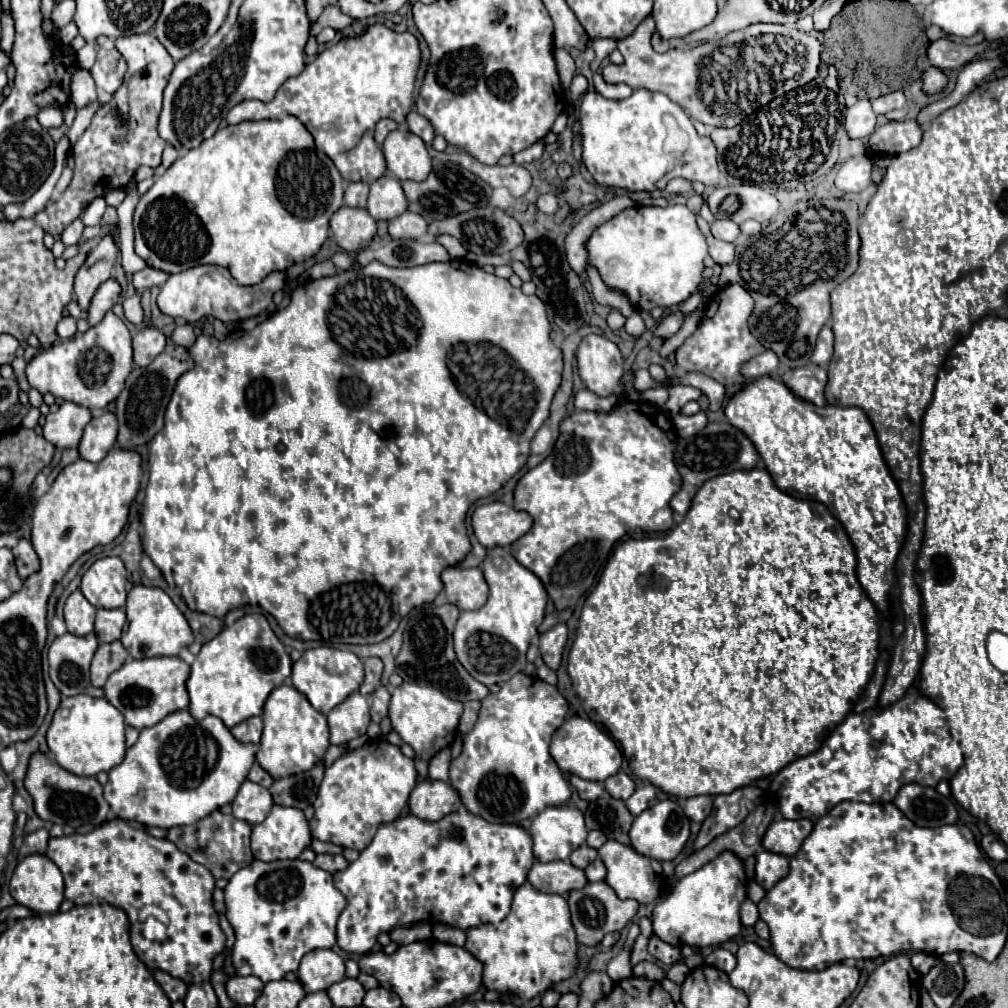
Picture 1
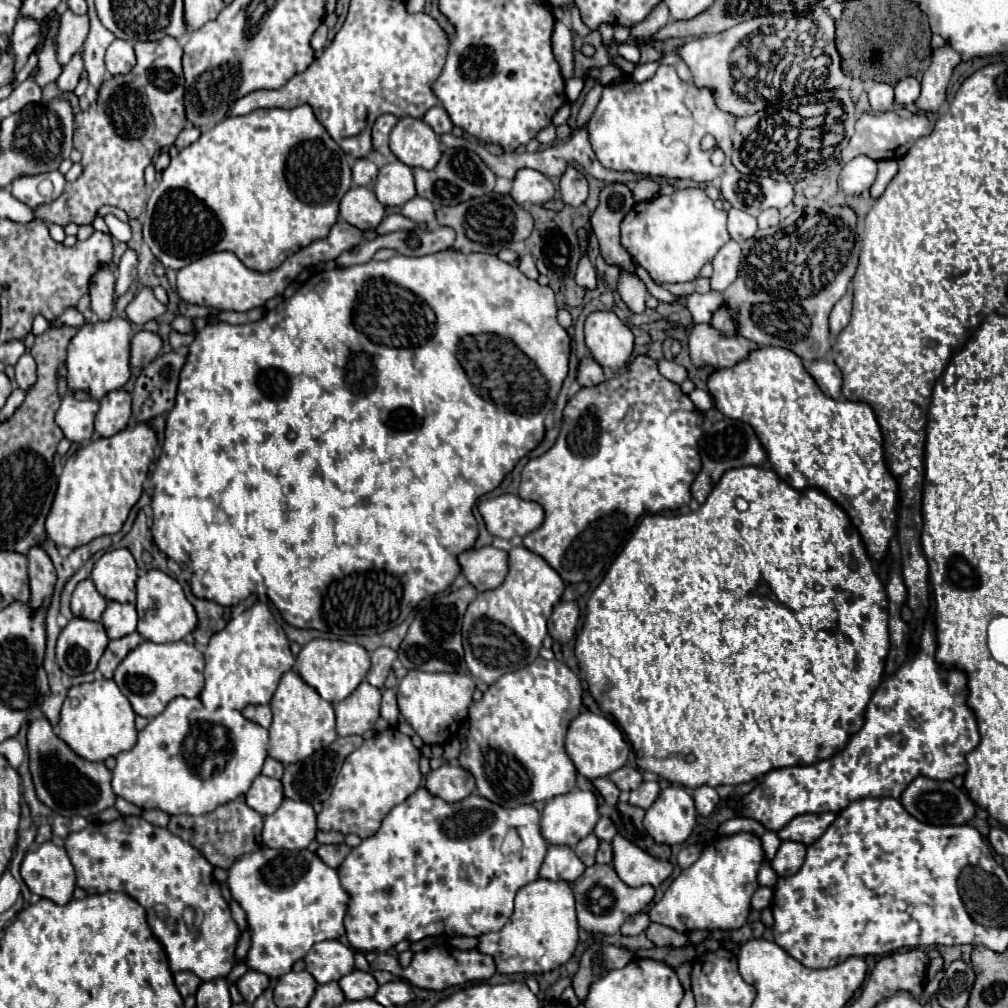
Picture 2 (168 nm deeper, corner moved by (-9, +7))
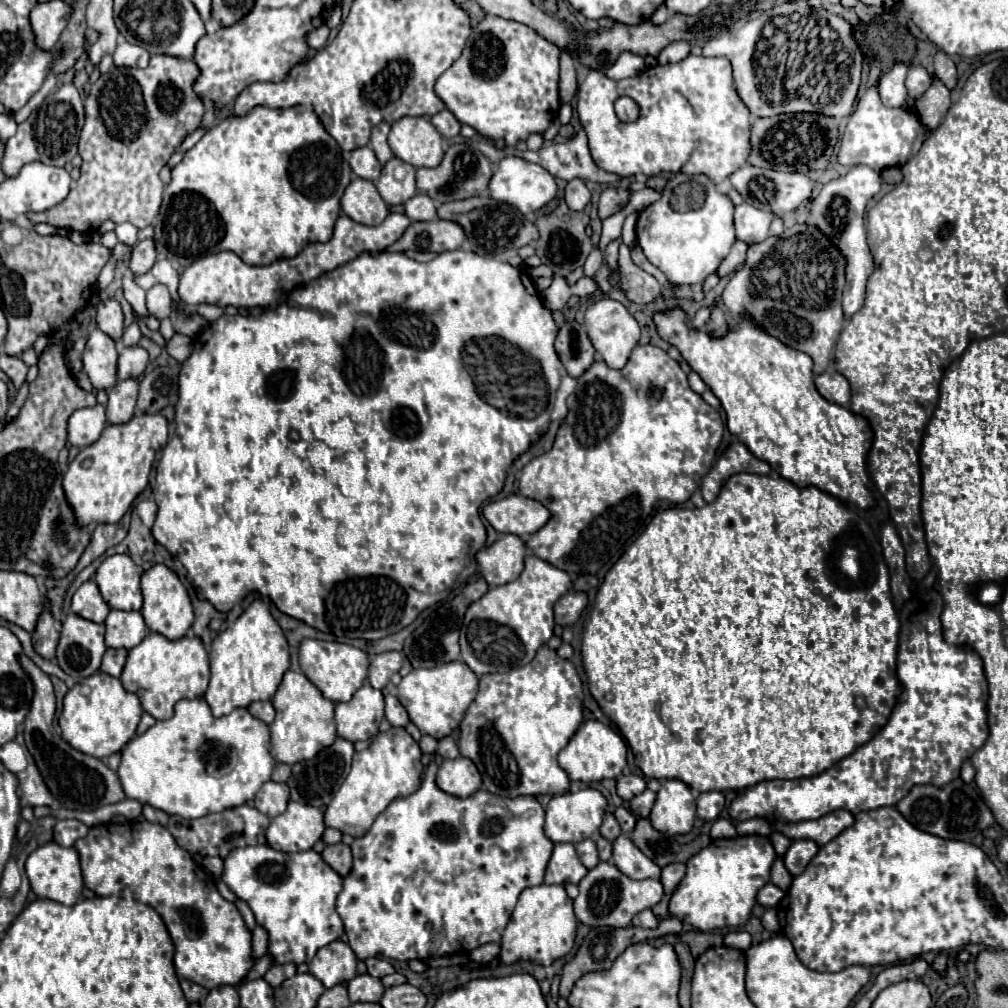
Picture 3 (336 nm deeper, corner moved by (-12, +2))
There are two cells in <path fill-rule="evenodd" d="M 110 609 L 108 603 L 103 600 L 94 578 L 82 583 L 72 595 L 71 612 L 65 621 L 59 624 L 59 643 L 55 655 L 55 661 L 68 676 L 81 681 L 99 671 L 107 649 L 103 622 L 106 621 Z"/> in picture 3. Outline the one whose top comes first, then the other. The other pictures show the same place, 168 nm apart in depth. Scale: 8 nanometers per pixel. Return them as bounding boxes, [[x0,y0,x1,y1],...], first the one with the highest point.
[[71,578,110,624],[55,612,107,681]]

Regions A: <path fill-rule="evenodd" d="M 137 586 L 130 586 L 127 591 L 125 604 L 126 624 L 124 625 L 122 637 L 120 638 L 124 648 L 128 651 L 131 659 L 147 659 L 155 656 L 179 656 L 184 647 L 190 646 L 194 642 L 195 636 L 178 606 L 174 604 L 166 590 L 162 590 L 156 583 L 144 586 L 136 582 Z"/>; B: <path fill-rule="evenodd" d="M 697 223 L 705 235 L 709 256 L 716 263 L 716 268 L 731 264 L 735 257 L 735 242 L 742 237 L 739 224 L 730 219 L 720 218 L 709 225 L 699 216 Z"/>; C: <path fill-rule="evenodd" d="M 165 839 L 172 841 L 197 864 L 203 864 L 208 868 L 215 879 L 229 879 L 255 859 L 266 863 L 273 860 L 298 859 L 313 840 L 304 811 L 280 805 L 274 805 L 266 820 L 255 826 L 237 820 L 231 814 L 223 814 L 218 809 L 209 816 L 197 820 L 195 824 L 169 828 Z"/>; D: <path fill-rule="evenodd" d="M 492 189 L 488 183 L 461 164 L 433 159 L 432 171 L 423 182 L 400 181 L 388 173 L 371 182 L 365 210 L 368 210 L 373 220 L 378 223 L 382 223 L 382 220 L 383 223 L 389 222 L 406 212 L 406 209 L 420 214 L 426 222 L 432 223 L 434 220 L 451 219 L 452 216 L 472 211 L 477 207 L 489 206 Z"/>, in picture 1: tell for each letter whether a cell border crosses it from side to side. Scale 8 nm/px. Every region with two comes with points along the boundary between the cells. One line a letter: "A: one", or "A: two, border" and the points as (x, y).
A: one
B: two, border (710, 225), (710, 232), (716, 238), (734, 243)
C: two, border (253, 826), (250, 831), (250, 851), (254, 859)
D: two, border (401, 181), (400, 184), (406, 198), (407, 208)

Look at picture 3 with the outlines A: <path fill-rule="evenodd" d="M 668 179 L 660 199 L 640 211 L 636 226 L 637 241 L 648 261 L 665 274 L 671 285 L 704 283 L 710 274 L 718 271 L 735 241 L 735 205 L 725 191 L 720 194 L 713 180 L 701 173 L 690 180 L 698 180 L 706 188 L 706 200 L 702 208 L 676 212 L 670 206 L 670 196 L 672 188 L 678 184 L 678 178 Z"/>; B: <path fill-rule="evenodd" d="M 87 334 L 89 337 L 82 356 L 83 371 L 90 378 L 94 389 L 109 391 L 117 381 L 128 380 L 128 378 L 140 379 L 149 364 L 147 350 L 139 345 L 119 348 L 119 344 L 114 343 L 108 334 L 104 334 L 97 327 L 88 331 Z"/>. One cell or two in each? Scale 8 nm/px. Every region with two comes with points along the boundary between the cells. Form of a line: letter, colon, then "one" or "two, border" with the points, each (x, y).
A: one
B: two, border (118, 347), (115, 371), (117, 380)

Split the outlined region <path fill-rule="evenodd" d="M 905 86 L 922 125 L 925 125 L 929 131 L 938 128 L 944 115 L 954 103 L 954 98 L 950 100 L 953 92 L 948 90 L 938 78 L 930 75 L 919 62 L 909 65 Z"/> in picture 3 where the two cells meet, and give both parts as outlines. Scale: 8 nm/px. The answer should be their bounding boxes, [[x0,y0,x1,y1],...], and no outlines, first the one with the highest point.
[[905,62,933,102],[911,77,954,131]]

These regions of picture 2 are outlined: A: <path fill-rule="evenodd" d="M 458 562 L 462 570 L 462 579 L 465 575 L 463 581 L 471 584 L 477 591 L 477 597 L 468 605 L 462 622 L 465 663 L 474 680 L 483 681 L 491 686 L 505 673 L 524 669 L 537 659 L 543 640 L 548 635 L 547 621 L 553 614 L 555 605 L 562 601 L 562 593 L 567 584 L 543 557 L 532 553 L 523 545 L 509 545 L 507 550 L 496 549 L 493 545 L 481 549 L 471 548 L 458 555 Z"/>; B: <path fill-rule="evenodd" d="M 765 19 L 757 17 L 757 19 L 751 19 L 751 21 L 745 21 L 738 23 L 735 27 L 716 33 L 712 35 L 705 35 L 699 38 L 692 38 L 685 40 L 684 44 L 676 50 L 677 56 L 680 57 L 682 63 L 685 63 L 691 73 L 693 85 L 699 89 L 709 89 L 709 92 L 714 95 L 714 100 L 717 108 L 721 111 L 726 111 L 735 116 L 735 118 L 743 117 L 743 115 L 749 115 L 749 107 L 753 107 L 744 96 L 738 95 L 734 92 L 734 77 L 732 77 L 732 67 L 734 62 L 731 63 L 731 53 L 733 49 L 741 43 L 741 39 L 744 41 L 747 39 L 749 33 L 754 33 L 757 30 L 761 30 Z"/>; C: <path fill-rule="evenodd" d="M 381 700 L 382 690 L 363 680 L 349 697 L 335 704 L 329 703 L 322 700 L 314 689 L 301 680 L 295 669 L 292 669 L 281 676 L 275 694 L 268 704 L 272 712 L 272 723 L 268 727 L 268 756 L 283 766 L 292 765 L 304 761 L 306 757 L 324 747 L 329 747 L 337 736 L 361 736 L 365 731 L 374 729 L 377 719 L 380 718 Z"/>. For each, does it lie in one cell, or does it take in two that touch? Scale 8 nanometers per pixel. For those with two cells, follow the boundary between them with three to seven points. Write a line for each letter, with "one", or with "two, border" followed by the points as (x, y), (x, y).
A: two, border (507, 550), (507, 572), (502, 581), (495, 588), (477, 594)
B: one
C: two, border (333, 704), (335, 720), (337, 735)

